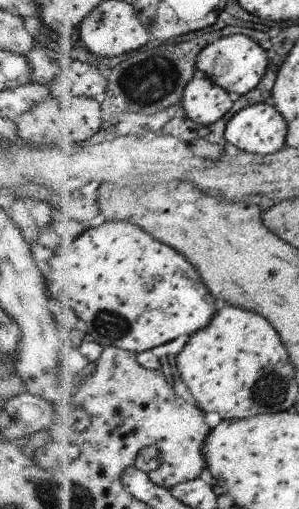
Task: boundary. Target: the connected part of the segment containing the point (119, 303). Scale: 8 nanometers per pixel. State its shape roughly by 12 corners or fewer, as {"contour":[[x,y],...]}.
{"contour":[[93,220],[41,255],[90,342],[140,354],[209,327],[179,251]]}

